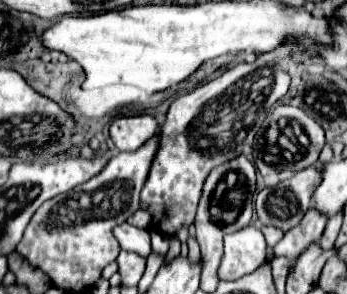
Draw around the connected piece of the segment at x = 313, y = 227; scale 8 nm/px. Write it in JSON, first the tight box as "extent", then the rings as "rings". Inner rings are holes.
{"extent":[273,208,327,266],"rings":[[[309,208],[307,216],[295,226],[291,228],[281,240],[279,244],[273,248],[273,258],[279,258],[279,256],[285,256],[289,260],[289,264],[293,266],[297,262],[297,258],[311,246],[315,244],[323,230],[325,230],[325,224],[327,224],[327,218],[323,214],[319,214],[317,210]]]}

